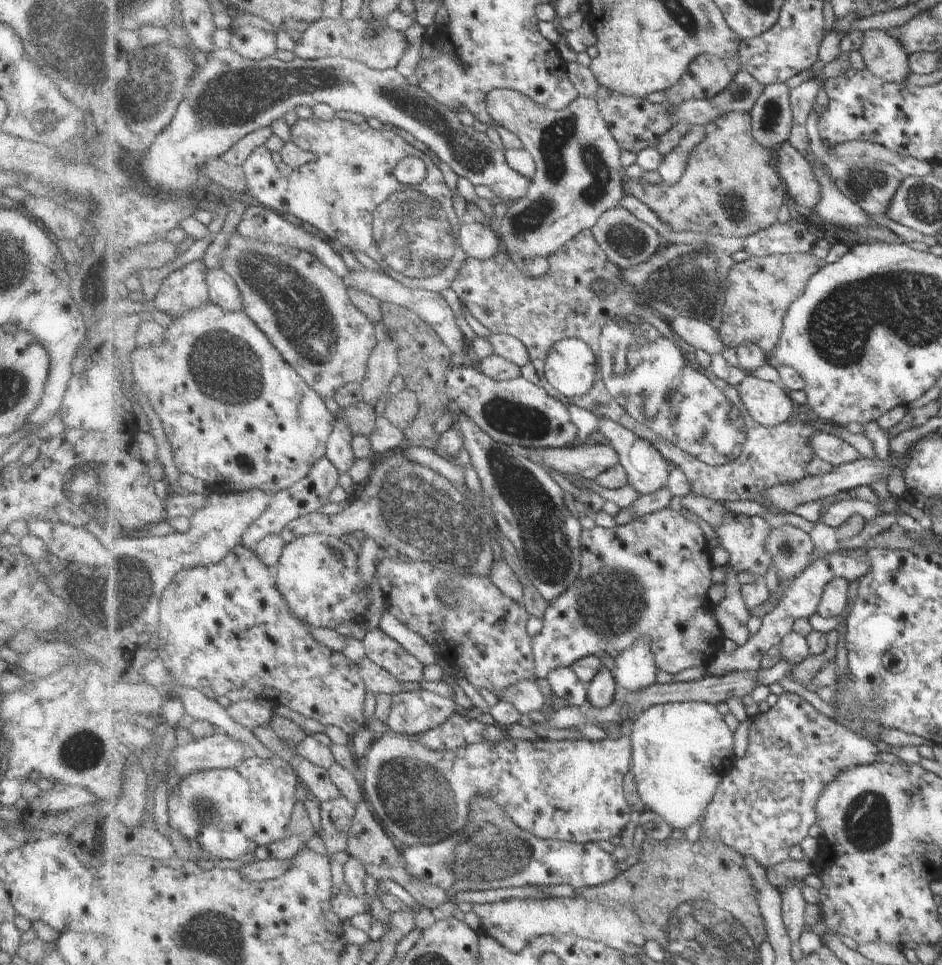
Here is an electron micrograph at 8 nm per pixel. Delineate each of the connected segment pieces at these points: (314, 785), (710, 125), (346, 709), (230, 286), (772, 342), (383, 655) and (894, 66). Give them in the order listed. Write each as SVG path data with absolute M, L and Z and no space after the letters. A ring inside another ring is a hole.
M294 754L289 764L316 800L330 801L342 795L339 788L330 780L325 768L315 765L297 754Z
M737 110L704 124L705 136L690 153L681 178L674 184L651 184L623 175L624 189L650 208L673 231L699 232L745 239L772 227L779 208L789 202L789 188L776 167L776 149L763 146L754 135L752 114Z
M243 542L239 543L229 554L226 554L220 563L179 571L174 576L174 579L171 580L165 592L163 592L160 600L160 612L156 623L160 639L160 644L157 648L158 656L167 665L171 676L184 687L193 687L200 690L210 699L215 698L215 696L227 697L230 692L237 689L249 689L274 705L288 706L291 710L318 720L325 726L329 726L329 724L335 725L349 737L354 736L357 732L364 729L370 719L365 718L365 696L367 696L368 689L366 688L364 677L360 673L359 665L343 653L336 653L332 648L325 646L325 644L319 642L314 637L312 625L299 620L288 605L285 597L281 594L276 576L273 576L272 570L261 560L261 557L257 554L257 551L254 551L254 548L245 546Z
M223 269L208 270L206 281L211 302L227 312L245 311L242 292L239 292L232 276Z
M789 253L788 255L769 255L751 257L736 263L727 276L726 305L723 310L722 325L718 329L725 346L737 348L743 343L758 344L766 356L775 348L784 329L784 318L791 305L807 290L808 282L828 264L814 253Z
M377 627L365 633L364 642L368 657L386 668L401 682L421 682L424 664L407 652L394 638Z
M865 30L859 51L866 69L882 80L901 83L911 73L903 46L883 30Z

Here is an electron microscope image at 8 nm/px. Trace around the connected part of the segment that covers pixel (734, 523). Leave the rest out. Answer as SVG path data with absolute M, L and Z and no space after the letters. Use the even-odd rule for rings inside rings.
M729 514L726 516L726 523L713 530L728 553L728 563L736 572L748 572L757 581L764 580L765 574L769 572L769 566L774 562L773 555L767 550L767 541L772 531L767 520L757 515Z

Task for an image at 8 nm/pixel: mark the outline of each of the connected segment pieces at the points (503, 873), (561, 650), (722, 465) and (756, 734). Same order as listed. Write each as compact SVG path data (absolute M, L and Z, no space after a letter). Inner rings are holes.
M476 797L474 799L474 808L472 814L472 821L468 826L467 831L461 831L456 833L449 838L446 838L444 841L435 843L434 845L419 845L418 847L403 847L404 856L403 862L407 865L407 868L411 871L411 874L414 874L417 878L421 878L423 882L431 883L432 885L439 885L441 888L444 888L450 894L451 898L455 898L458 892L469 892L469 891L486 891L493 889L510 889L513 887L526 887L527 885L550 885L550 884L569 884L574 889L582 889L583 887L594 887L597 885L607 884L612 880L615 880L621 872L617 868L617 860L611 856L611 853L605 852L599 844L595 843L574 843L566 840L555 840L549 839L545 840L541 837L535 836L533 833L527 832L525 829L519 828L515 821L512 818L509 818L505 812L501 812L501 808L493 802L493 799L487 799L486 797Z
M666 509L658 510L648 515L643 515L633 519L629 523L624 525L617 525L615 528L605 528L595 526L591 530L581 532L579 539L580 553L582 556L582 566L579 571L576 581L563 593L558 596L551 604L548 605L545 618L541 620L542 630L537 636L532 639L534 659L536 664L536 671L540 678L547 679L549 673L557 667L572 666L578 659L582 659L588 656L597 655L600 658L610 656L615 660L621 653L629 650L638 638L643 639L646 637L650 641L650 645L653 648L654 656L656 658L656 666L659 670L665 671L669 674L679 674L681 670L687 670L691 666L703 666L707 669L707 666L712 663L712 660L717 655L723 652L723 632L715 620L713 615L713 608L715 605L709 599L709 588L713 586L713 560L711 560L711 552L709 551L709 543L705 538L705 532L701 524L695 523L691 520L687 520L681 512L677 510Z
M585 229L579 231L579 234L568 240L562 247L559 247L557 252L554 252L549 258L550 267L549 272L544 274L542 277L530 279L527 278L521 270L517 268L516 261L510 258L510 254L504 253L503 251L499 254L491 257L490 259L476 259L475 257L468 257L464 262L461 272L457 275L457 278L452 282L452 290L457 294L460 299L461 304L463 304L467 310L470 311L470 314L478 321L480 324L485 326L490 330L491 333L507 333L508 335L516 336L521 342L528 348L530 354L530 362L535 366L537 374L540 380L546 378L544 373L546 360L549 358L549 352L552 351L552 348L559 344L562 340L569 340L571 337L575 337L581 340L584 340L595 353L598 353L598 374L597 382L593 385L593 388L583 396L580 397L568 397L562 392L559 392L557 389L552 387L546 387L546 391L562 400L567 405L577 405L587 410L592 410L595 414L598 414L603 419L611 419L615 422L625 425L629 430L635 431L635 434L638 434L641 438L652 442L652 445L659 449L659 452L667 460L671 462L673 466L677 466L686 476L686 480L690 484L691 495L709 497L717 499L718 501L723 502L737 502L737 500L753 500L757 501L762 506L766 504L766 498L762 493L771 487L777 485L788 485L791 483L799 482L807 477L807 464L811 460L817 458L815 450L811 448L810 440L812 440L813 434L817 431L815 426L811 424L806 424L800 419L793 418L778 424L777 426L768 427L762 424L759 424L748 412L742 398L740 397L738 389L727 383L721 378L715 376L710 369L703 370L706 374L701 374L697 372L695 368L689 366L690 362L685 360L683 356L683 350L679 350L679 346L675 346L671 340L685 340L670 324L667 324L666 320L662 320L659 316L655 316L647 302L643 302L640 298L640 294L636 291L636 288L633 285L627 285L622 283L622 269L618 264L615 264L609 257L608 253L604 251L604 248L601 248L601 245L597 242L594 234L590 229ZM606 279L609 283L613 283L615 290L612 293L609 293L607 298L599 298L596 293L596 289L593 288L593 284L596 280Z
M783 693L777 698L775 704L767 712L759 712L752 718L748 727L748 746L743 757L736 759L736 766L733 770L724 778L724 782L721 783L720 790L714 796L712 803L706 810L704 819L701 822L700 834L701 837L707 837L708 839L719 839L719 843L723 843L732 849L735 849L738 853L741 853L744 857L753 857L761 866L769 868L769 866L777 866L785 860L791 858L791 848L801 844L805 838L808 837L809 830L813 828L813 824L817 825L816 804L820 799L820 796L824 793L825 787L828 787L829 783L832 783L841 773L847 769L857 768L861 765L870 765L881 762L881 756L877 746L872 741L866 740L862 735L853 734L849 732L847 728L843 728L833 722L832 718L822 714L813 706L809 704L807 700L804 700L801 696L795 693Z

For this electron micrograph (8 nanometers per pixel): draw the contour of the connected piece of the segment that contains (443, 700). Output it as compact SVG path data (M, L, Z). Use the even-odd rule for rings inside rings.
M419 689L392 697L391 713L387 718L390 731L397 734L421 735L441 726L459 711L451 697L443 697Z

